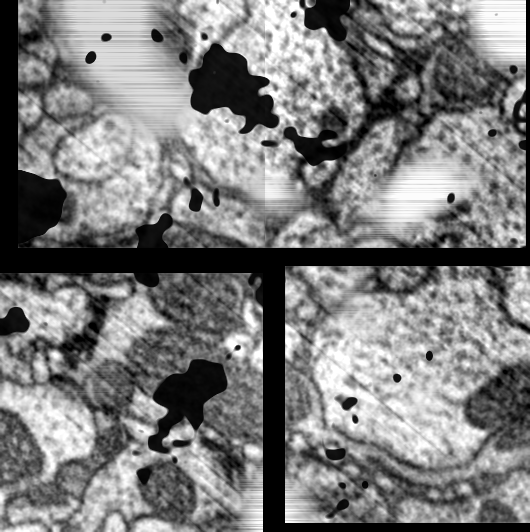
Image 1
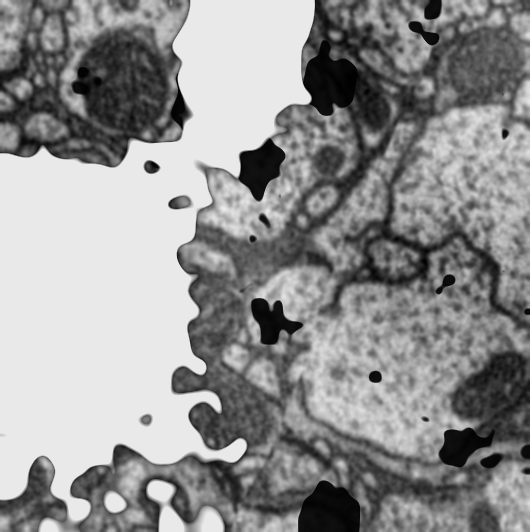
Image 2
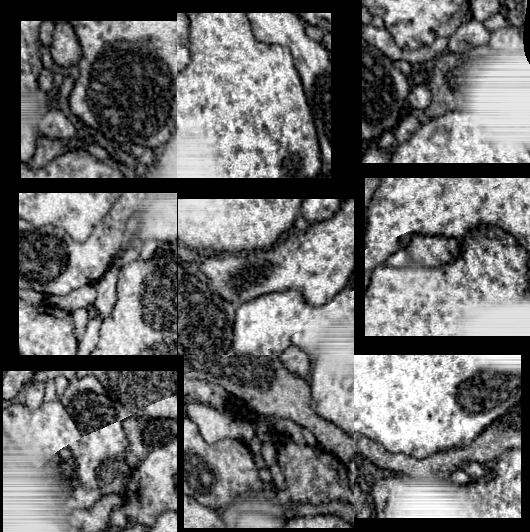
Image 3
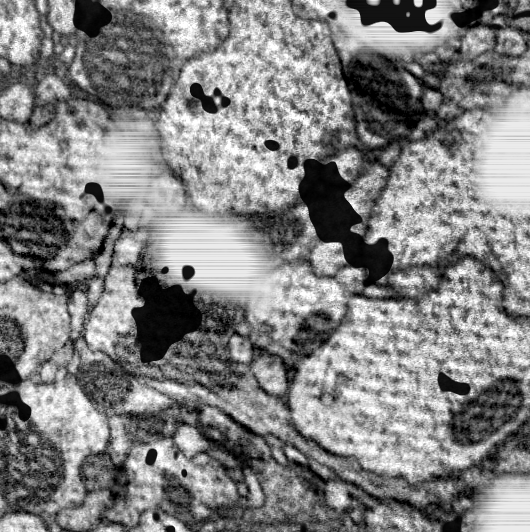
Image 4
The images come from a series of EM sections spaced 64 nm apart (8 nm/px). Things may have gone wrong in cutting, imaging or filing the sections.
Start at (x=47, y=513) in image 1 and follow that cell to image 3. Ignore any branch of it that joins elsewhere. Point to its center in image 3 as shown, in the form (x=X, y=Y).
(x=93, y=521)

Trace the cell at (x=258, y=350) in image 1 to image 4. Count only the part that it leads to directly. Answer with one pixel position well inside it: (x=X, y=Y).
(x=270, y=372)

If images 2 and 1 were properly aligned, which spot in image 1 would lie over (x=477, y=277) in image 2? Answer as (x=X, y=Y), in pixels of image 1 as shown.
(x=491, y=285)

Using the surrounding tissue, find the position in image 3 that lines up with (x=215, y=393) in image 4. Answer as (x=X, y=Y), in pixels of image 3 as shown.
(x=238, y=377)

